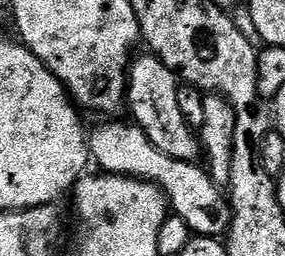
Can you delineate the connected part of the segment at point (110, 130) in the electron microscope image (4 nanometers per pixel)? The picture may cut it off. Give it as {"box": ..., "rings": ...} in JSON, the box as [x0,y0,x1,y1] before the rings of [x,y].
{"box":[88,120,230,238],"rings":[[[106,120],[103,126],[91,129],[88,134],[90,157],[99,162],[107,174],[123,174],[126,178],[141,178],[155,182],[166,194],[169,209],[188,228],[203,238],[218,238],[230,228],[230,204],[227,195],[210,179],[210,175],[198,162],[185,162],[169,158],[148,140],[148,136],[136,124]]]}

